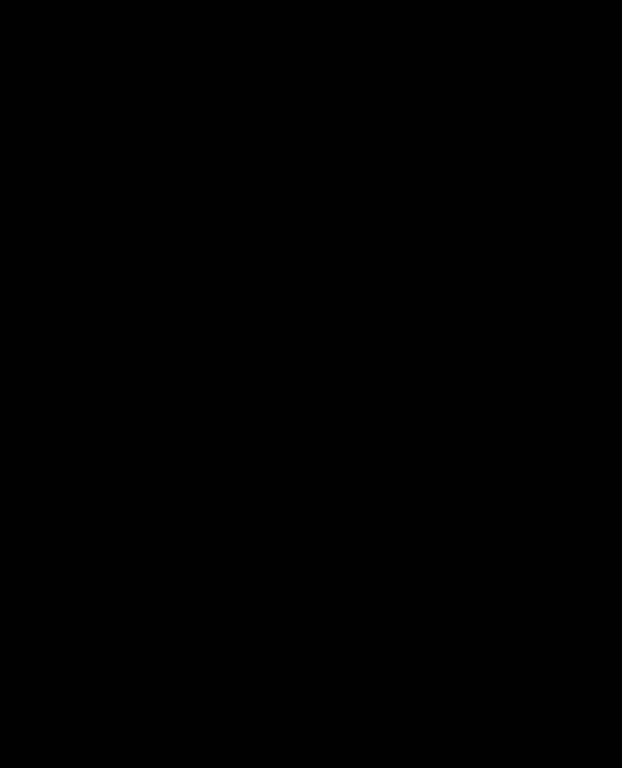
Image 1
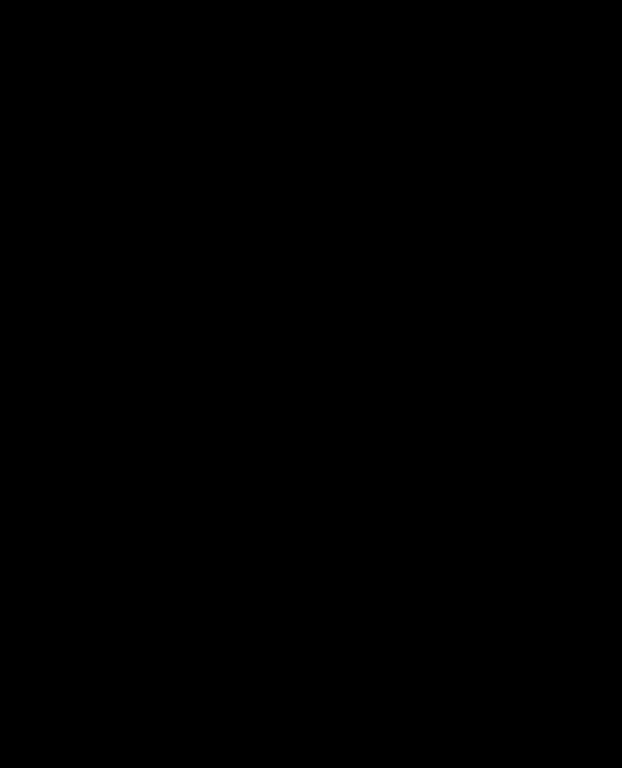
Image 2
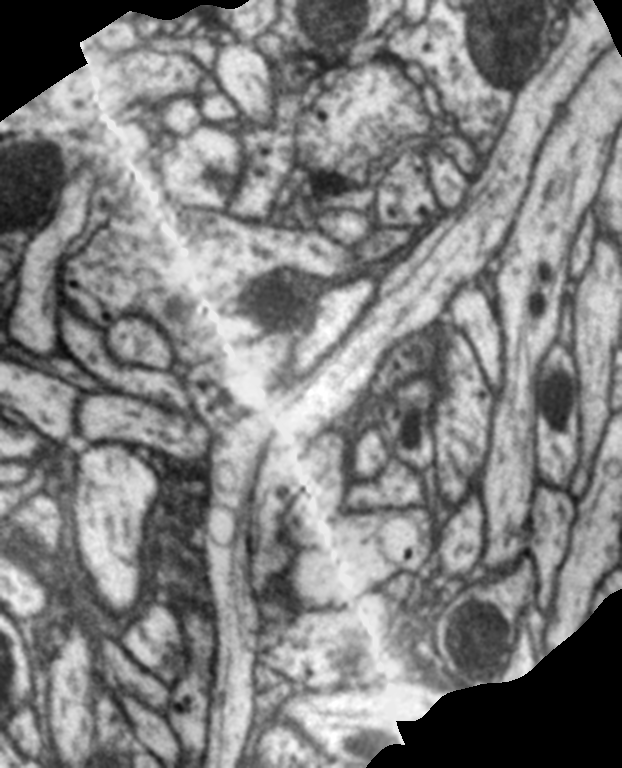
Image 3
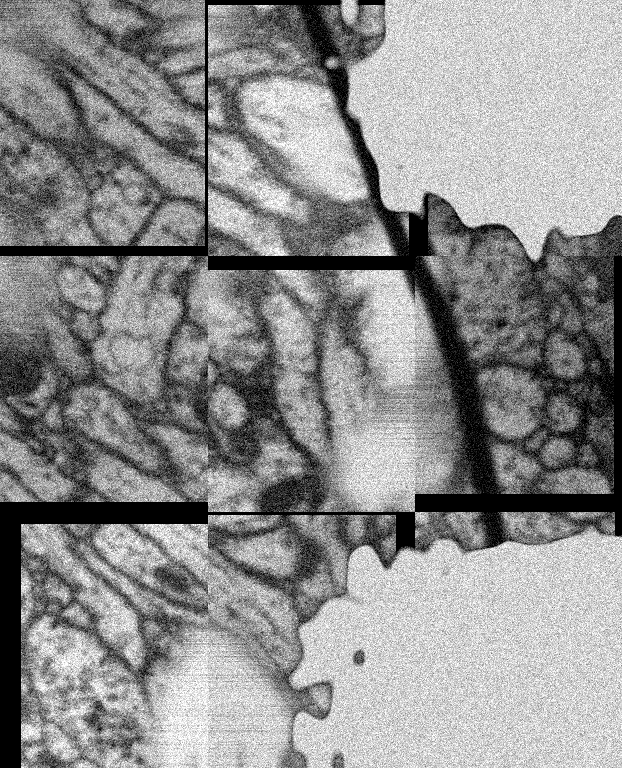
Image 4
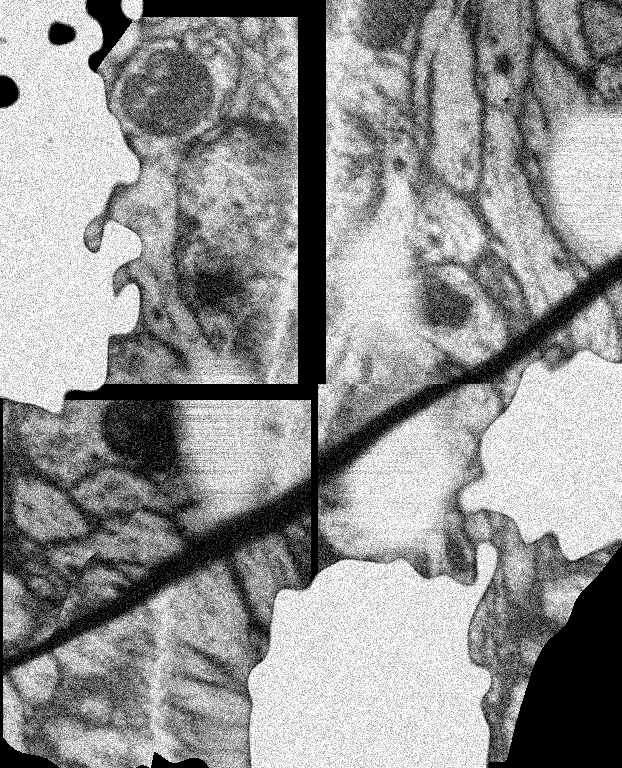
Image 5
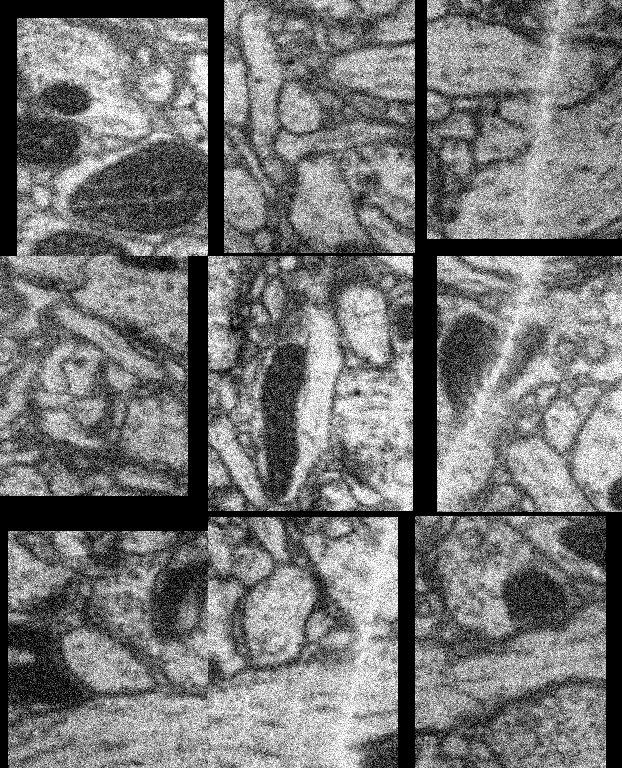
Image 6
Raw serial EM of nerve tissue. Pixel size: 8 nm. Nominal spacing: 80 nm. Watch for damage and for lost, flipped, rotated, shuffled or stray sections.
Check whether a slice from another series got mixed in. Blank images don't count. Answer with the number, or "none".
6

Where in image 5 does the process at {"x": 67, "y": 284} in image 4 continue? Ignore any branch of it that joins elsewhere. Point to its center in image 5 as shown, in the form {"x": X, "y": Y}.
{"x": 477, "y": 530}

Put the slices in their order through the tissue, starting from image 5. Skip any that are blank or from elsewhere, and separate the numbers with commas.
5, 4, 3

